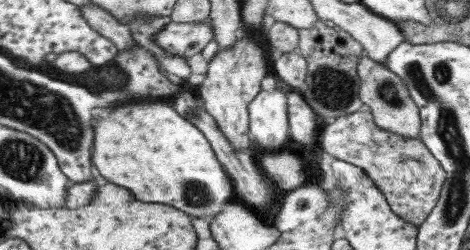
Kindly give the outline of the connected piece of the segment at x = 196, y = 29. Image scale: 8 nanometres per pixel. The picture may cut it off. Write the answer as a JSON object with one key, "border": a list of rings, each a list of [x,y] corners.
{"border":[[[211,16],[205,21],[198,22],[179,23],[173,20],[155,36],[155,41],[165,51],[187,59],[194,56],[194,54],[198,54],[198,52],[202,52],[206,48],[206,44],[212,42],[212,40],[215,40],[215,28],[213,27]]]}

